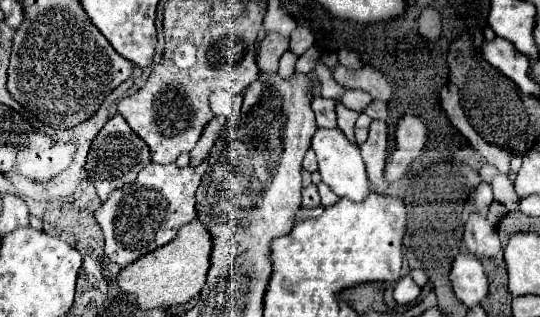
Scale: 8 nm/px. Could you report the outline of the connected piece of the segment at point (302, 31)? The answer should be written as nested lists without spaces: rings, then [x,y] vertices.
[[[296,26],[296,30],[290,36],[290,50],[294,50],[296,56],[304,54],[314,44],[314,36],[306,26]]]

